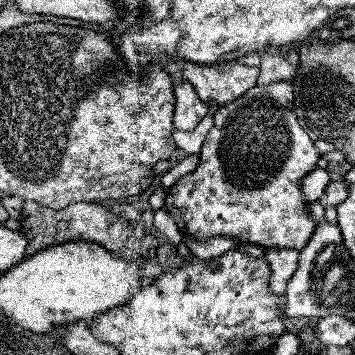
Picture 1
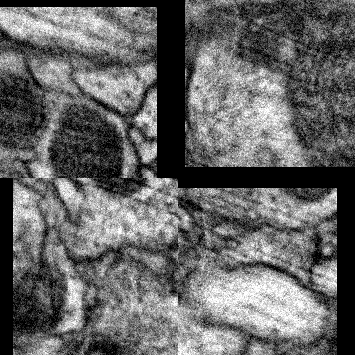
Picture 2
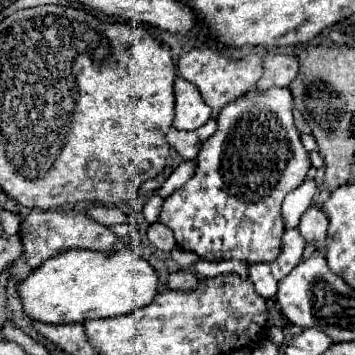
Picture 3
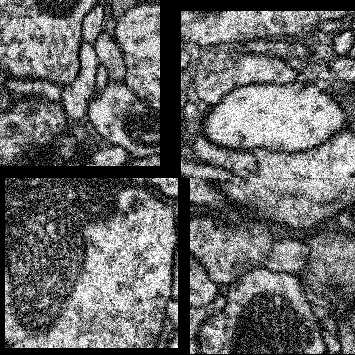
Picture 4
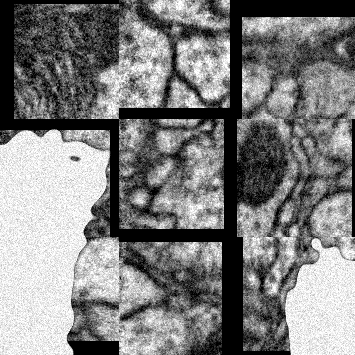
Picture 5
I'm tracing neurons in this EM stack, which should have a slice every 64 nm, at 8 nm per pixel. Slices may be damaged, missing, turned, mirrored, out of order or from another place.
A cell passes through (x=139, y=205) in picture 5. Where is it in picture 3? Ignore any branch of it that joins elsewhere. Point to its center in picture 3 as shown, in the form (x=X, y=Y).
(x=152, y=211)

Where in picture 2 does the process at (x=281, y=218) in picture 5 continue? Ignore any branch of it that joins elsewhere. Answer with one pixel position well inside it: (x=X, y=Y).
(x=72, y=198)

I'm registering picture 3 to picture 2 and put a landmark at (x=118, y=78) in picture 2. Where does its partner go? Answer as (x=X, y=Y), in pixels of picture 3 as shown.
(x=220, y=71)

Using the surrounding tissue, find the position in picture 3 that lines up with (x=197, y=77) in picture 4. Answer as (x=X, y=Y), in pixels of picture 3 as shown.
(x=22, y=241)

